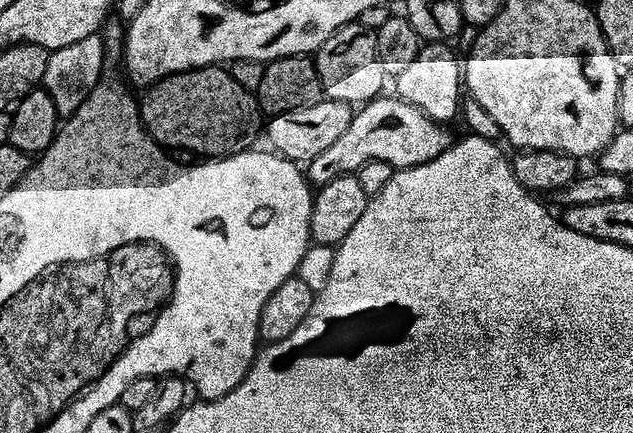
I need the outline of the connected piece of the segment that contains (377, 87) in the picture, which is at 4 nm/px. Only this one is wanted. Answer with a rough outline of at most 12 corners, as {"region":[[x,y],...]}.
{"region":[[336,29],[312,60],[325,98],[383,94],[374,29]]}

